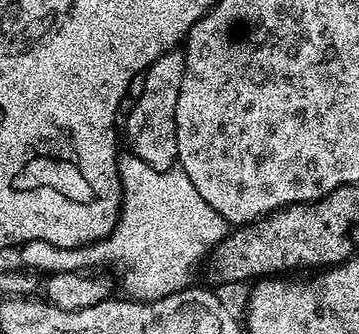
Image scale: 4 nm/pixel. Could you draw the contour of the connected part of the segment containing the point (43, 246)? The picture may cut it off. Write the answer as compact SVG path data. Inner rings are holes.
M132 154L119 155L117 161L118 177L122 187L122 215L118 217L118 224L113 232L97 244L87 244L85 248L61 248L52 246L52 242L33 240L21 245L21 262L27 269L37 270L42 274L53 274L55 272L76 272L79 270L93 269L93 264L110 264L115 260L122 267L122 288L127 297L131 300L159 300L179 292L182 288L191 283L190 275L194 267L201 265L210 252L228 234L228 225L225 218L216 214L200 193L188 174L184 174L181 166L175 166L164 170L156 170L148 166L140 158Z

